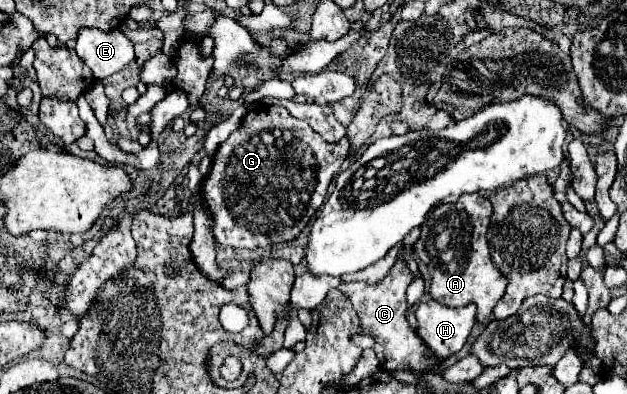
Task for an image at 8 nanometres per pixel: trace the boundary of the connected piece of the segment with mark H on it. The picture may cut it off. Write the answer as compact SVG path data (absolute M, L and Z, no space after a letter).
M422 301L414 315L418 321L418 335L440 359L458 353L476 325L476 305L454 309L438 301Z

